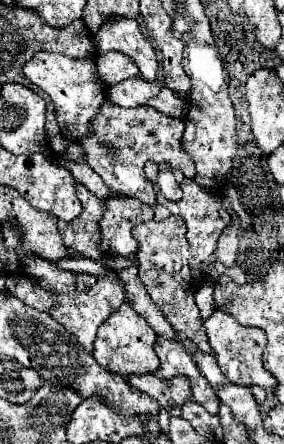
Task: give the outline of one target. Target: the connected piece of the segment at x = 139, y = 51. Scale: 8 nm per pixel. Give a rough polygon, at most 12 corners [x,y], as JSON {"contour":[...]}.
{"contour":[[113,19],[97,31],[97,51],[133,59],[155,81],[157,55],[135,19]]}

